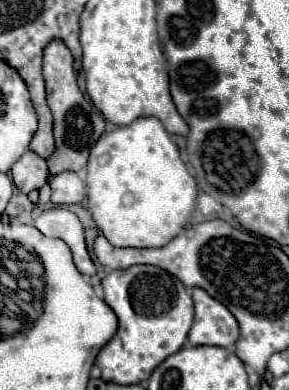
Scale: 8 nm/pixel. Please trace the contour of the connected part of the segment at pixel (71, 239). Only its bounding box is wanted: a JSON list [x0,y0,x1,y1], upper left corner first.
[34,207,96,275]

